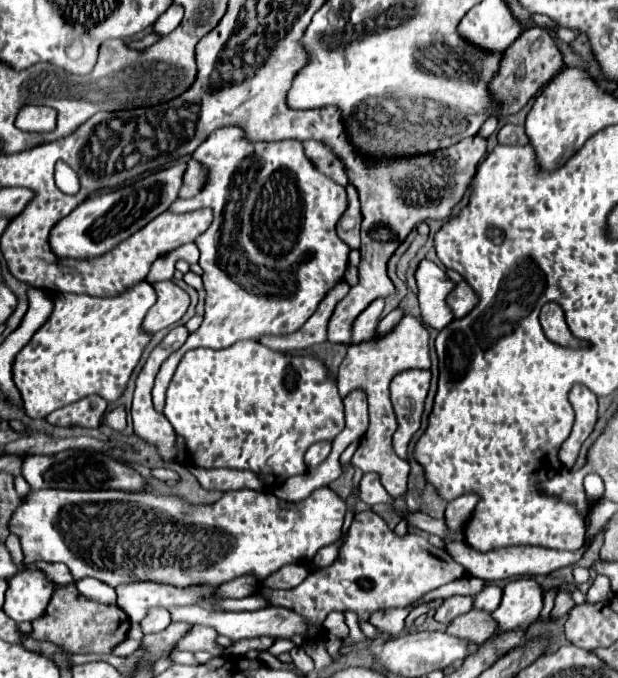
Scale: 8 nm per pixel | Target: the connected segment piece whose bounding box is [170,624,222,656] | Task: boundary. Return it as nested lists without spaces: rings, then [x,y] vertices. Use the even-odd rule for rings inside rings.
[[[192,624],[192,630],[190,634],[186,634],[186,638],[182,642],[178,642],[178,646],[174,646],[172,652],[176,650],[190,650],[190,652],[198,652],[198,650],[206,650],[214,656],[220,656],[222,654],[222,646],[216,644],[216,636],[218,632],[214,632],[212,628],[208,626],[200,626],[200,624]]]

